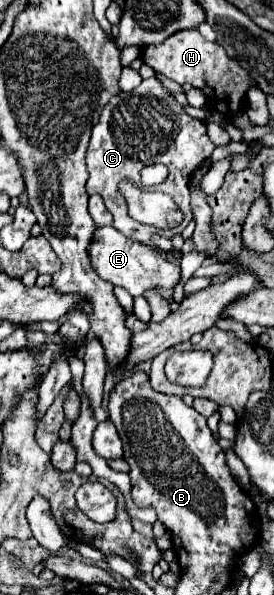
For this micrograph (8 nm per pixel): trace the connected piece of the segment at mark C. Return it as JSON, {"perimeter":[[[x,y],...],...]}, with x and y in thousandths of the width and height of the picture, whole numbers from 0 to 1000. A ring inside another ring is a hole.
{"perimeter":[[[573,131],[522,134],[493,151],[478,155],[434,155],[420,158],[391,178],[369,188],[361,205],[339,215],[332,239],[318,249],[318,326],[361,326],[391,346],[391,353],[412,360],[412,380],[471,397],[478,403],[544,410],[558,397],[602,397],[624,400],[639,393],[661,393],[661,387],[704,370],[697,346],[690,346],[690,326],[682,326],[682,299],[697,296],[697,286],[741,272],[741,266],[763,266],[777,255],[777,239],[755,232],[748,208],[682,195],[668,178],[631,168],[631,161],[580,141]],[[544,276],[602,276],[617,282],[617,296],[602,306],[566,313],[558,319],[588,319],[639,333],[646,346],[668,353],[675,366],[653,380],[639,380],[631,390],[609,393],[609,387],[580,387],[547,380],[522,380],[471,366],[464,346],[449,346],[449,333],[434,333],[427,309],[456,299],[485,303],[493,309],[515,306],[507,289],[522,279]]]}

